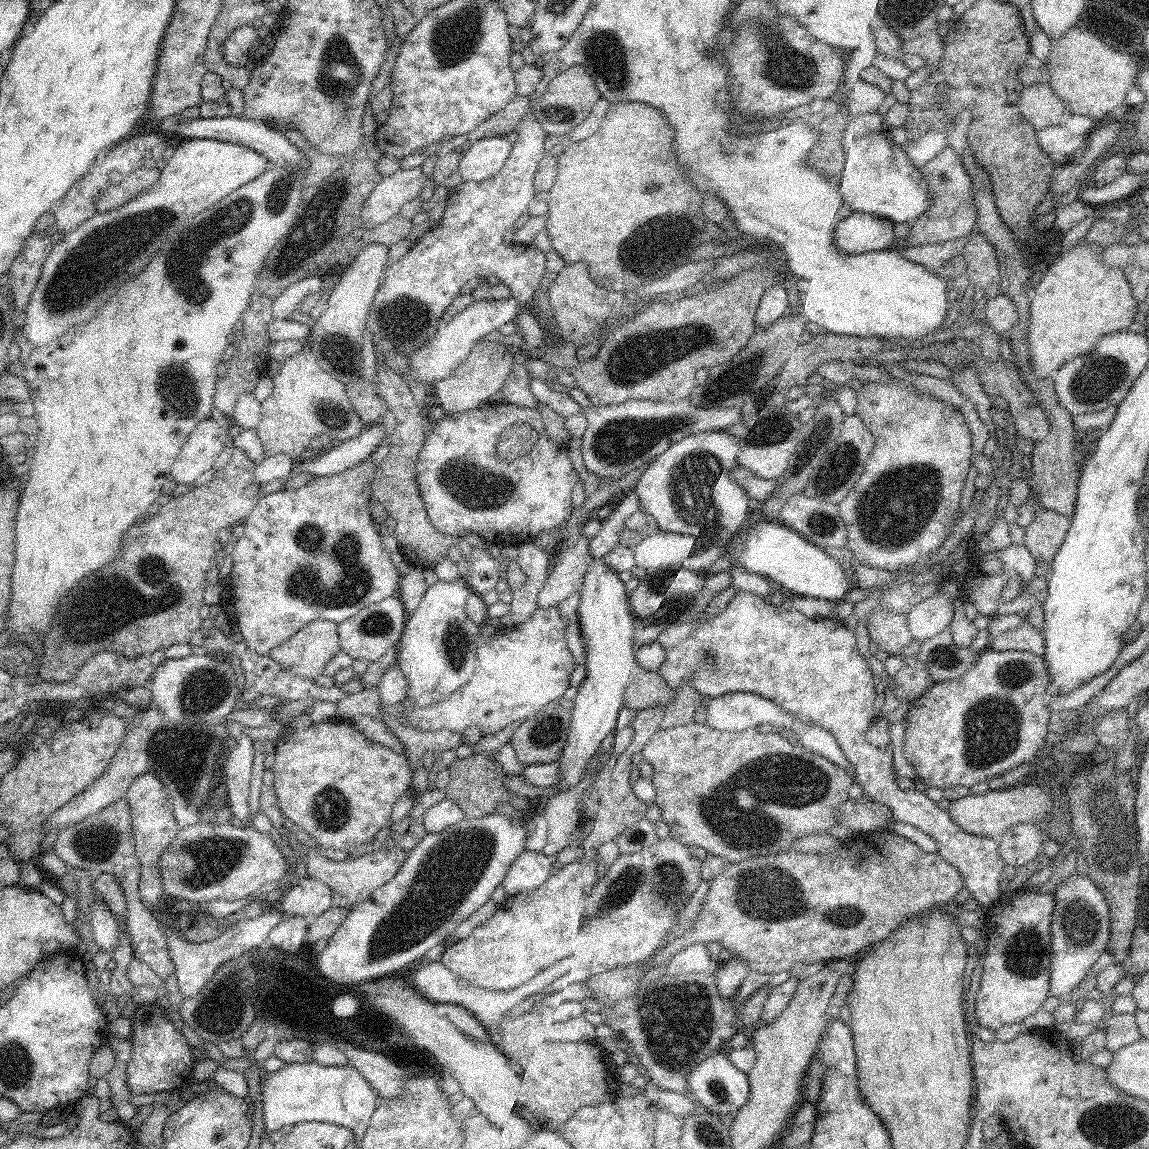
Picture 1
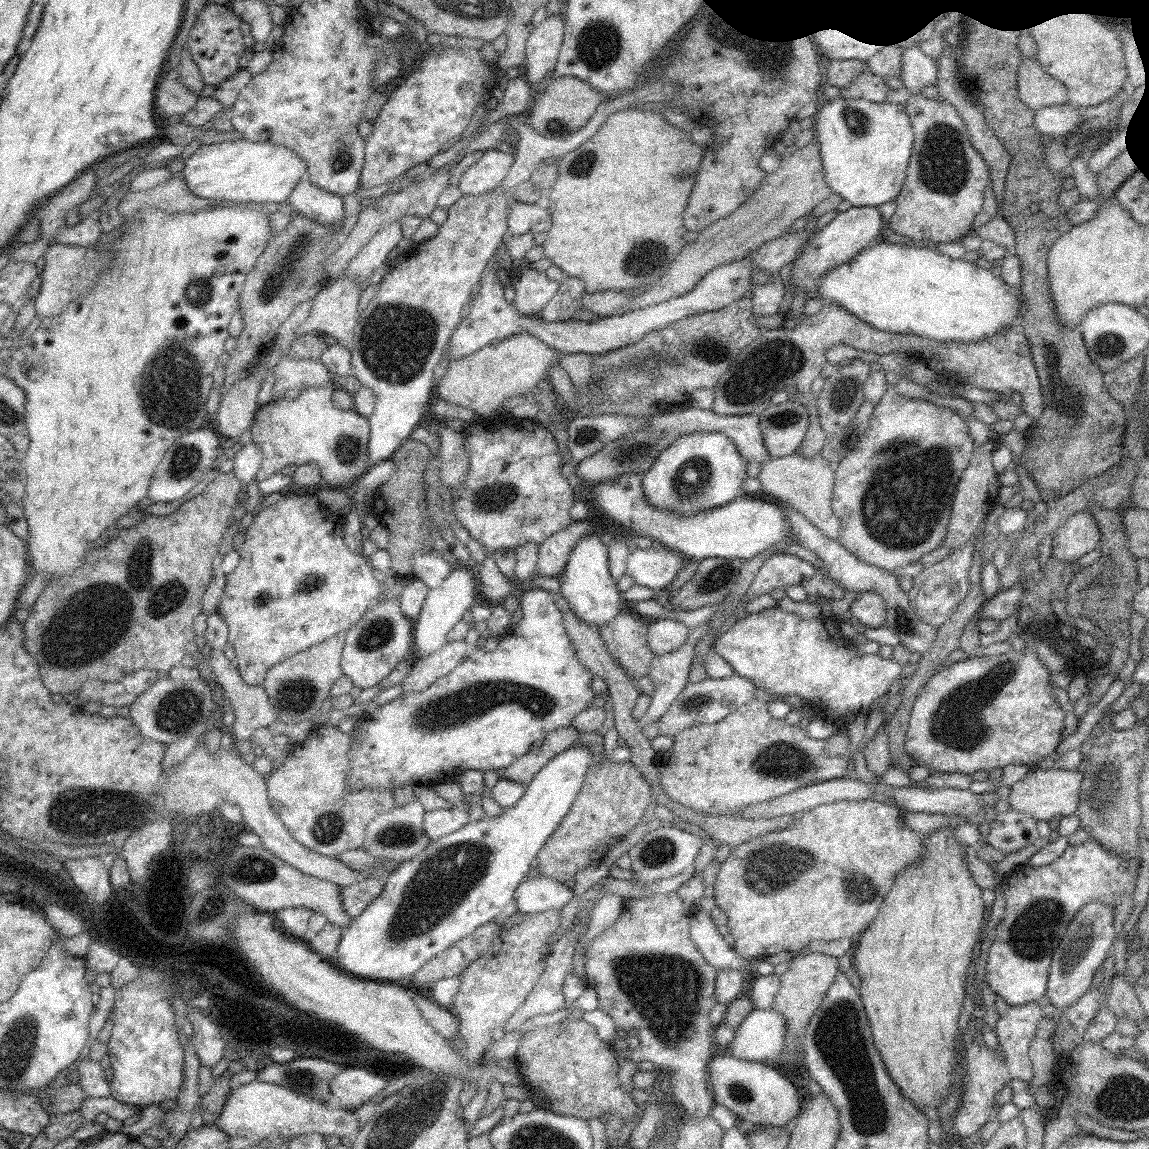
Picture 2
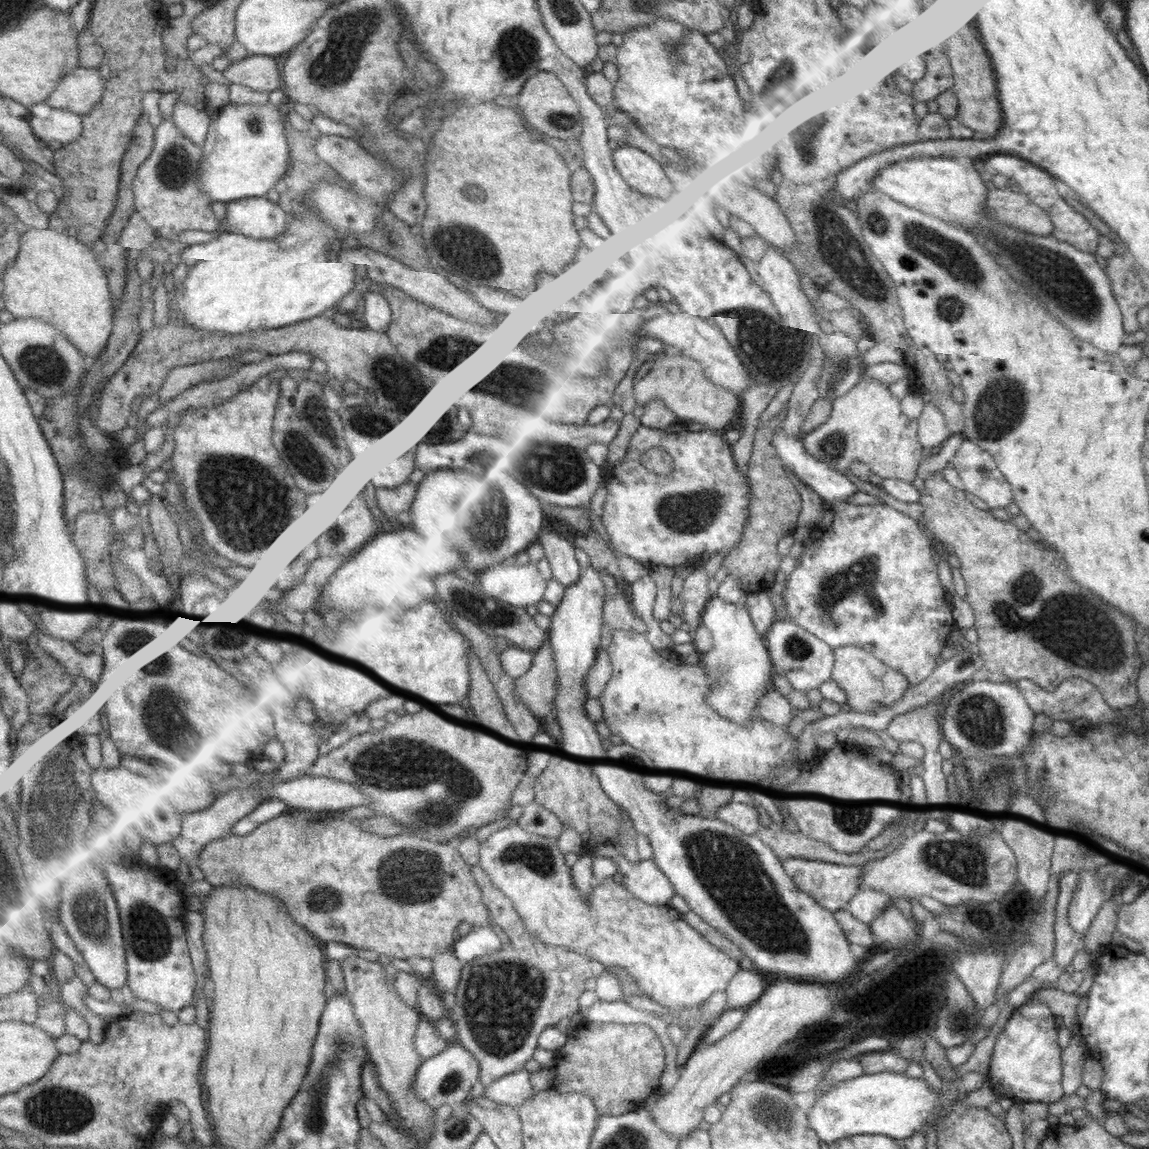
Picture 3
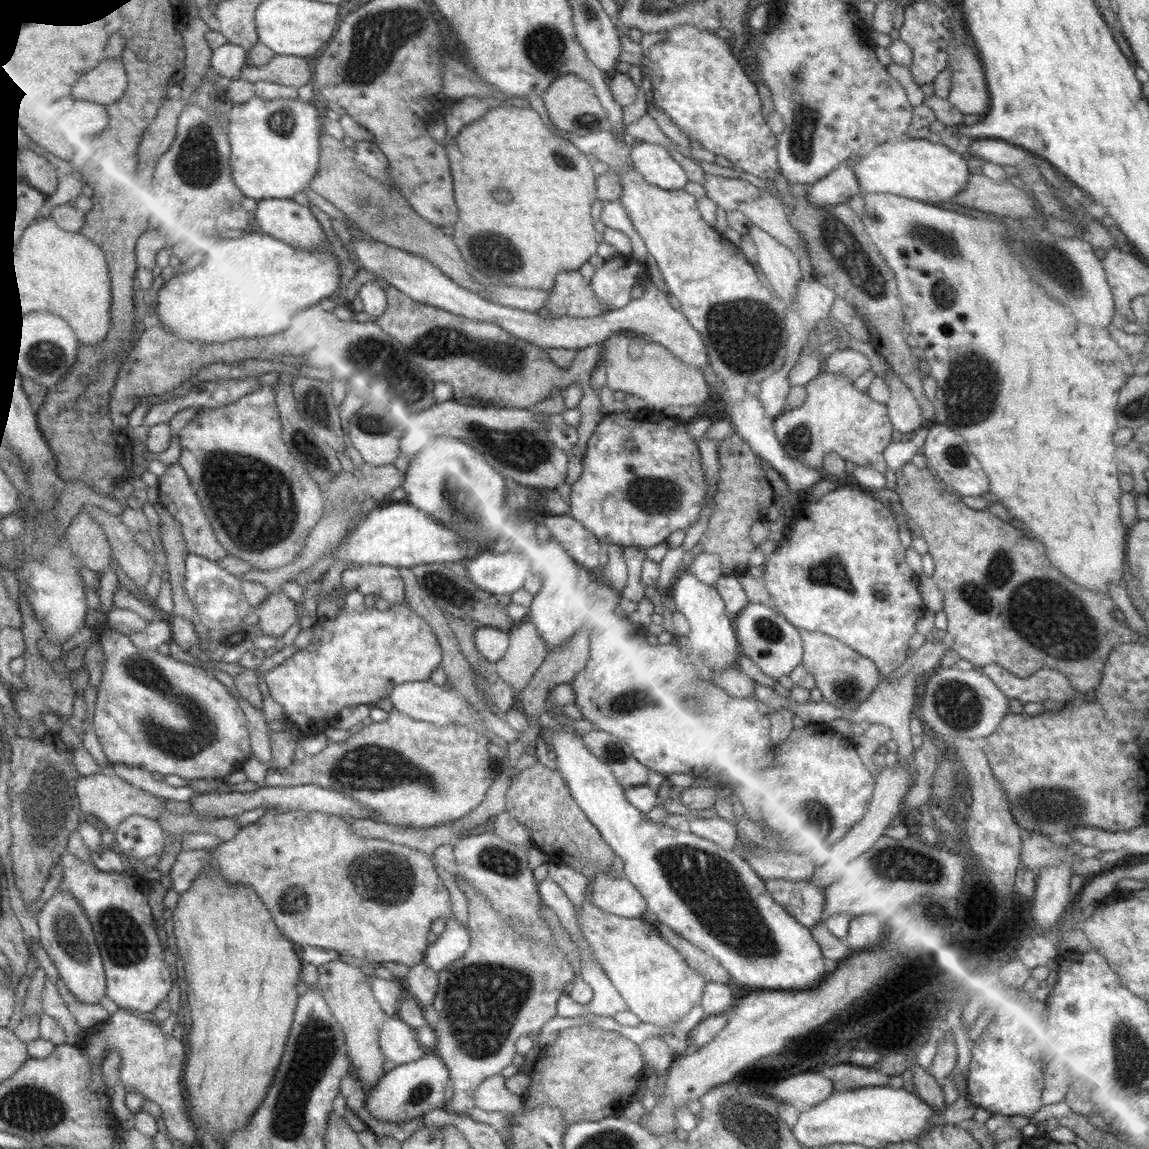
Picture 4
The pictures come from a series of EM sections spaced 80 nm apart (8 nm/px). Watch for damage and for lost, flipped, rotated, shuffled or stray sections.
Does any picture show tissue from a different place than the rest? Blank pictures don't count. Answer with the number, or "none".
none

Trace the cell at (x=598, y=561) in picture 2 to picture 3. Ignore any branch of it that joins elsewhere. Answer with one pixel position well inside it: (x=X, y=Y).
(x=733, y=881)

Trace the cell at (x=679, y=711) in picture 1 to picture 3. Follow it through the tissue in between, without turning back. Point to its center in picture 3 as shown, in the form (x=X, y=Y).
(x=485, y=703)

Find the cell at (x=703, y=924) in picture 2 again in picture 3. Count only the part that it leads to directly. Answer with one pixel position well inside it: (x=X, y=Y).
(x=480, y=942)

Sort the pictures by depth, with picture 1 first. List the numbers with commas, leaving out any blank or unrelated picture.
1, 3, 4, 2

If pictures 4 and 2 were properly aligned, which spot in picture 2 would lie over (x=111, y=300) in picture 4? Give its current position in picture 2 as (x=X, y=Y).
(x=1043, y=294)

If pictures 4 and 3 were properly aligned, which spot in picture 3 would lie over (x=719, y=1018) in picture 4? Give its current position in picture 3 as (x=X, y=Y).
(x=741, y=1006)

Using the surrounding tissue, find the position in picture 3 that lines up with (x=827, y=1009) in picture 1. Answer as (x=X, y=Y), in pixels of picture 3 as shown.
(x=346, y=995)

